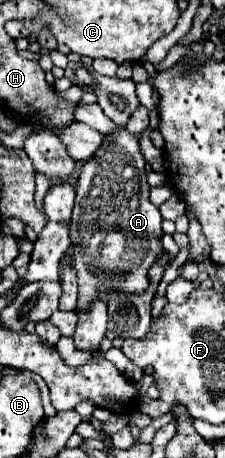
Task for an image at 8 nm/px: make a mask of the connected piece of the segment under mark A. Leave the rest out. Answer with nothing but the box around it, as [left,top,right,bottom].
[69,130,163,314]

